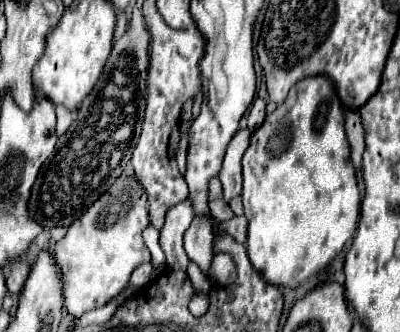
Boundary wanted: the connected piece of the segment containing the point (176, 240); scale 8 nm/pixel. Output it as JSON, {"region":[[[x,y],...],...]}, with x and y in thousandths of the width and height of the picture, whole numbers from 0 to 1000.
{"region":[[[475,599],[440,611],[415,642],[415,672],[400,696],[400,726],[415,762],[415,792],[425,798],[430,816],[445,816],[445,810],[460,816],[475,792],[465,768],[450,768],[450,720],[460,696],[475,684],[480,660],[485,660],[485,617],[475,617]]]}

